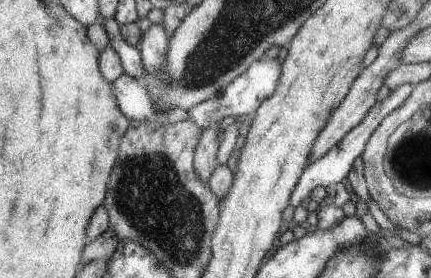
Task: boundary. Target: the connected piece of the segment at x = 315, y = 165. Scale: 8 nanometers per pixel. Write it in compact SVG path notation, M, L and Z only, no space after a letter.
M404 83L399 84L395 89L392 89L388 96L383 100L376 101L369 109L368 112L362 117L360 122L356 123L354 128L351 128L344 138L340 139L340 142L336 143L322 158L311 162L306 165L292 190L289 192L289 204L296 207L301 204L302 200L309 196L310 191L316 186L328 186L328 184L334 182L334 184L340 183L342 178L348 174L350 168L352 168L352 162L356 157L360 156L360 153L364 150L363 146L366 146L368 137L374 132L376 126L380 124L380 121L389 113L392 112L397 106L400 106L404 99L412 92L413 85Z

